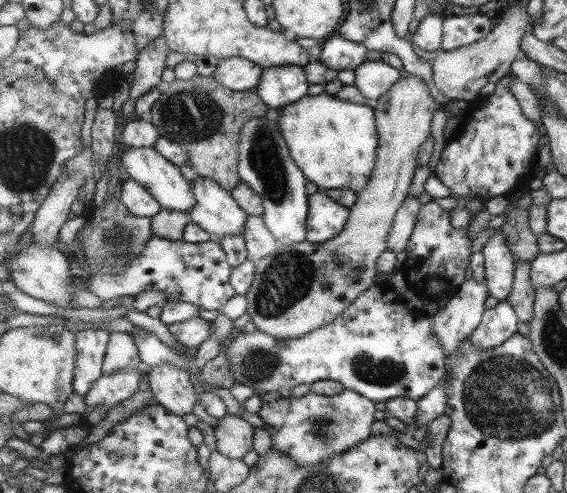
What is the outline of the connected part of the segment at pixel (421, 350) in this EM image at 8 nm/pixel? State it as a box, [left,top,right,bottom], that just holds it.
[225,282,447,403]

